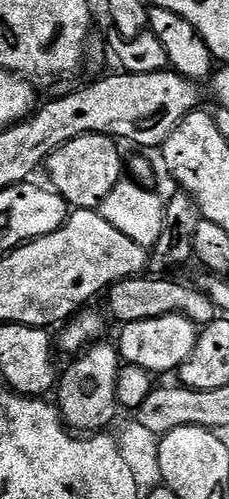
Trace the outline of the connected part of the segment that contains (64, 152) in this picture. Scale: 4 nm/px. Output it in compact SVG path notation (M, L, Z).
M84 133L79 139L59 147L51 154L47 162L49 169L48 184L73 209L100 210L103 199L123 179L122 146L114 138L98 133Z

